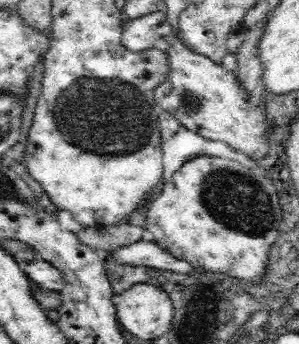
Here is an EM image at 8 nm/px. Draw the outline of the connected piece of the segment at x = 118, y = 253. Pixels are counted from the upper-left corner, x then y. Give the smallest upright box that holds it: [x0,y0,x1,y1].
[107,236,196,274]

